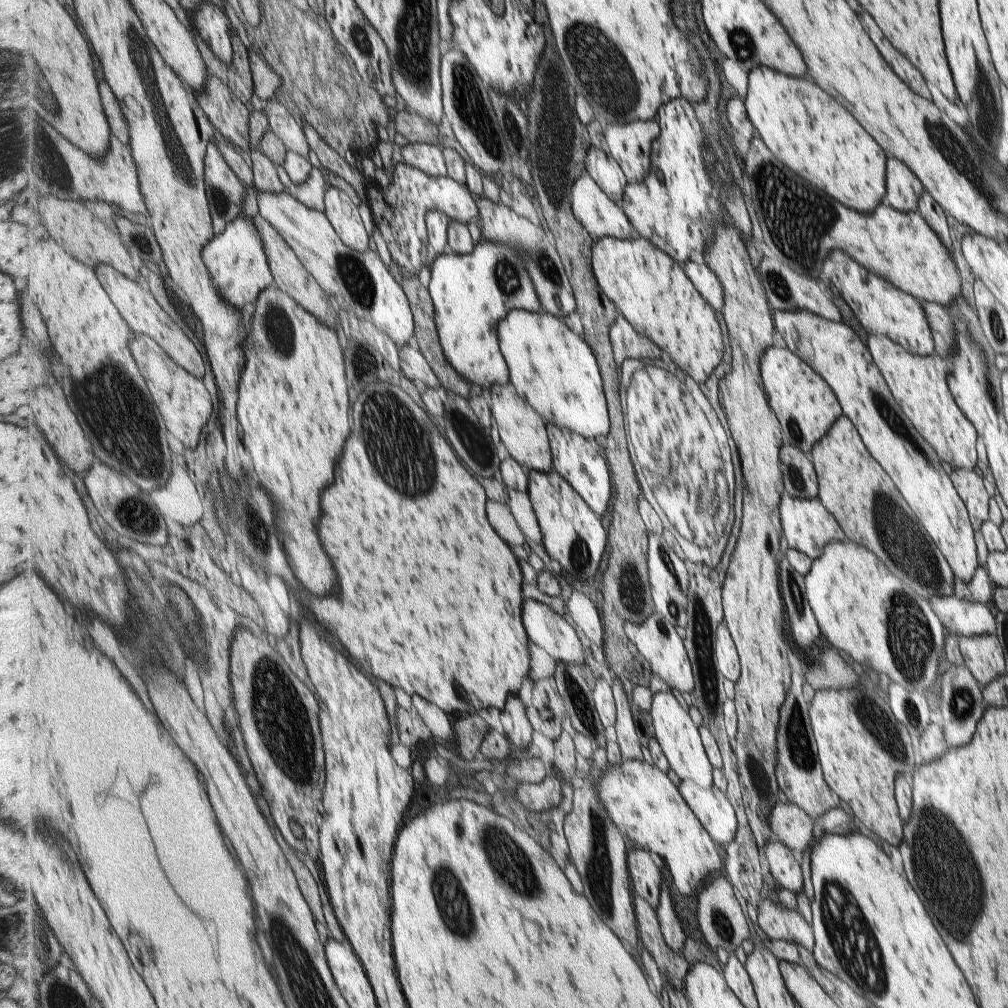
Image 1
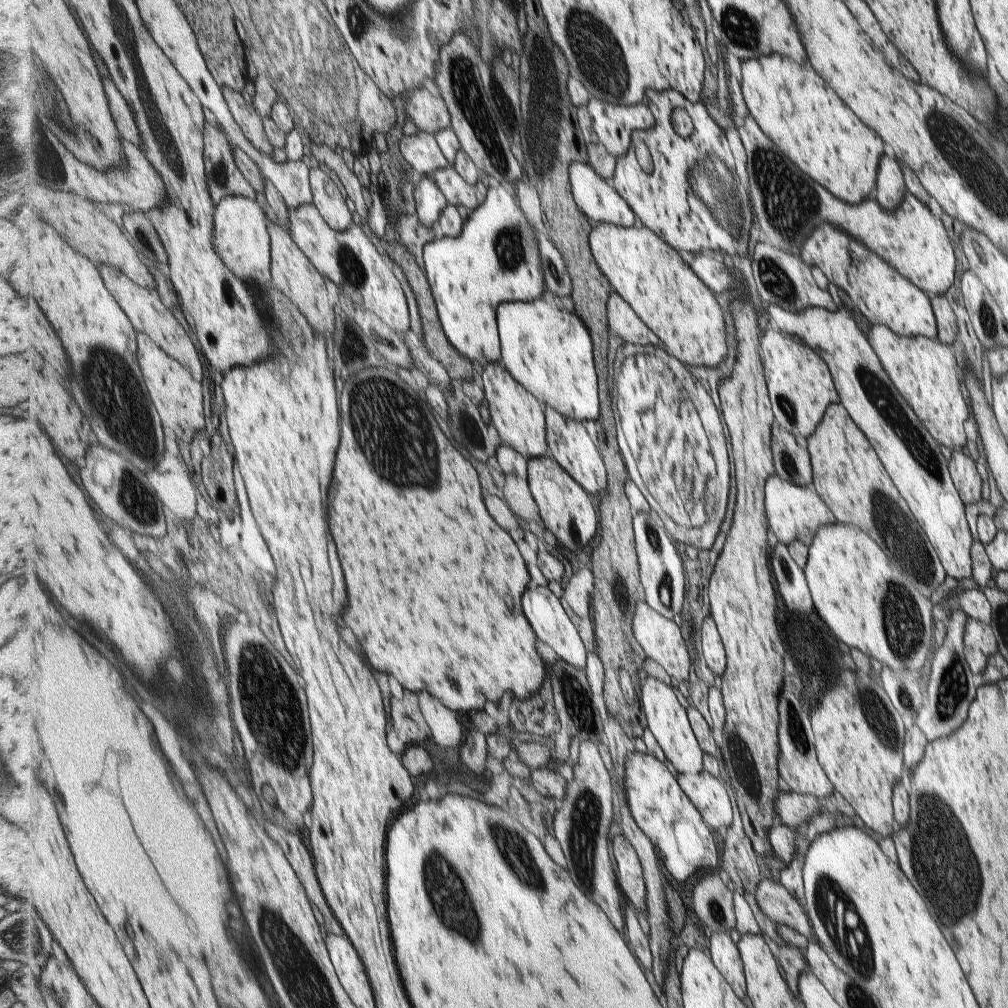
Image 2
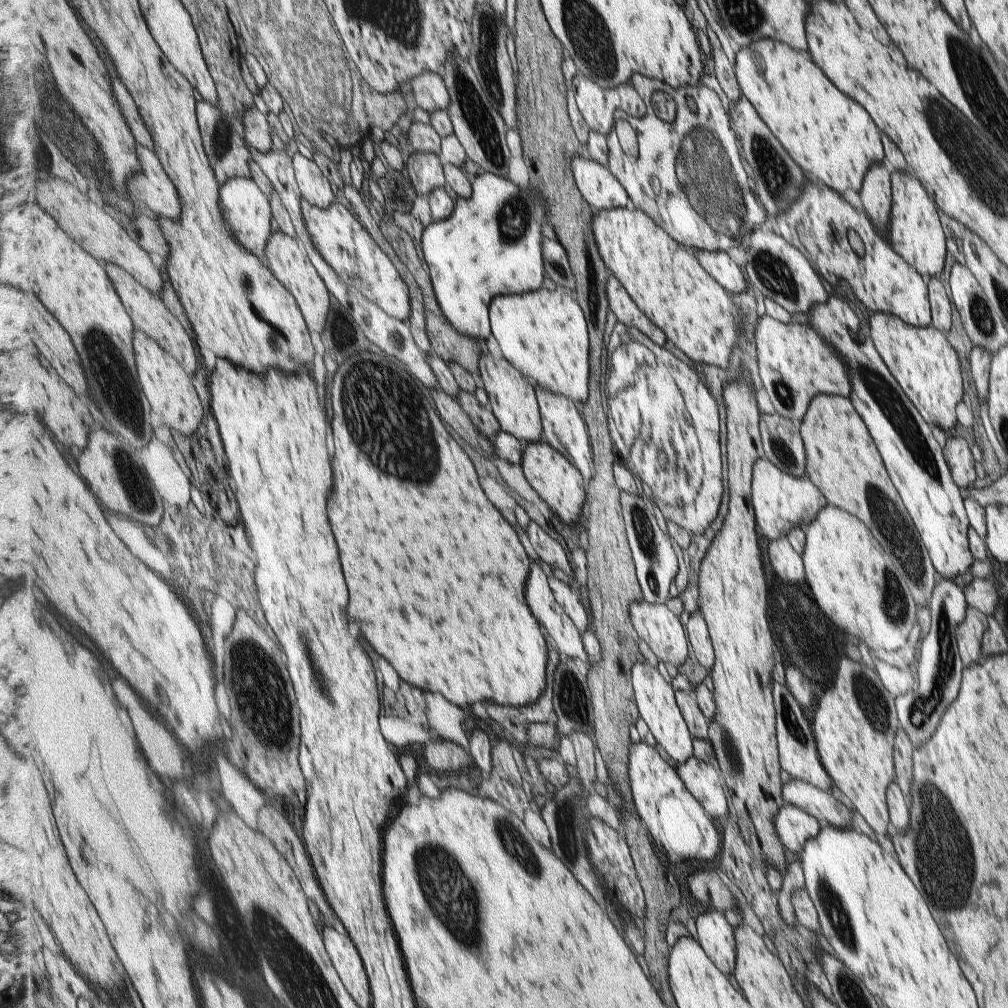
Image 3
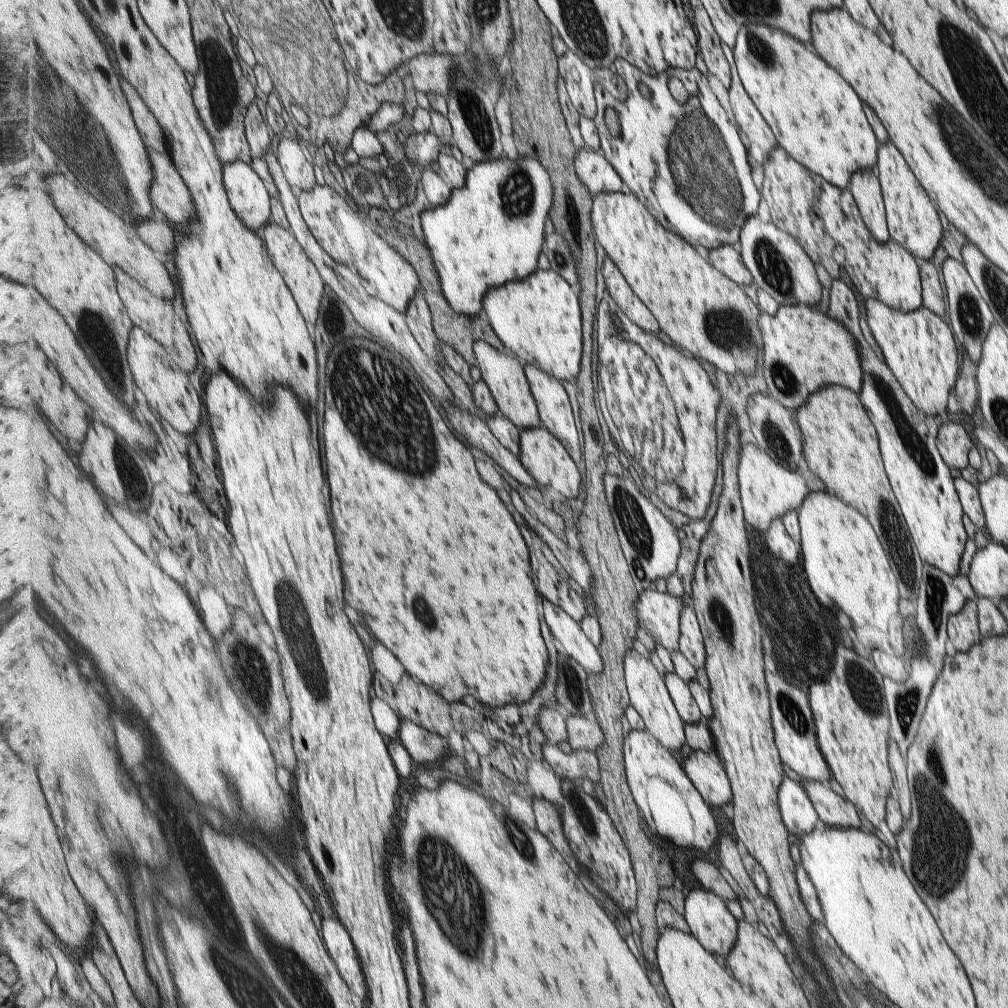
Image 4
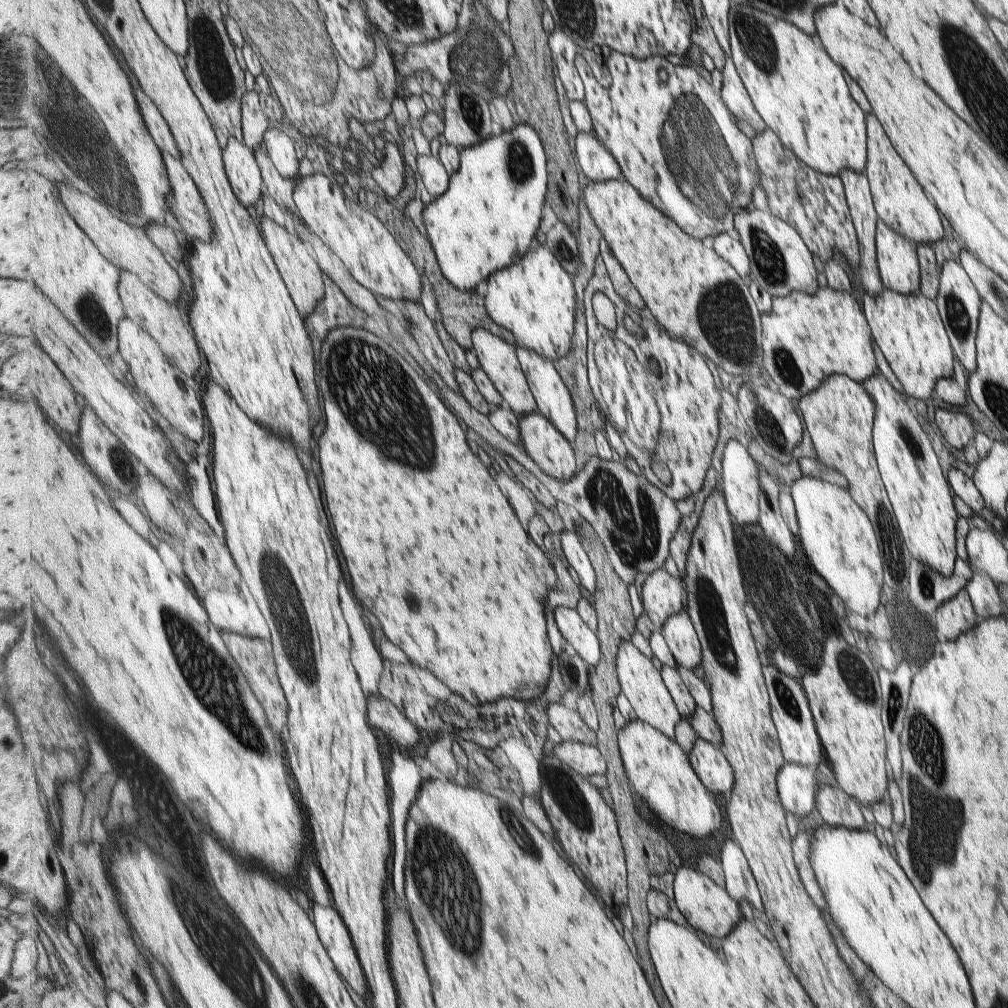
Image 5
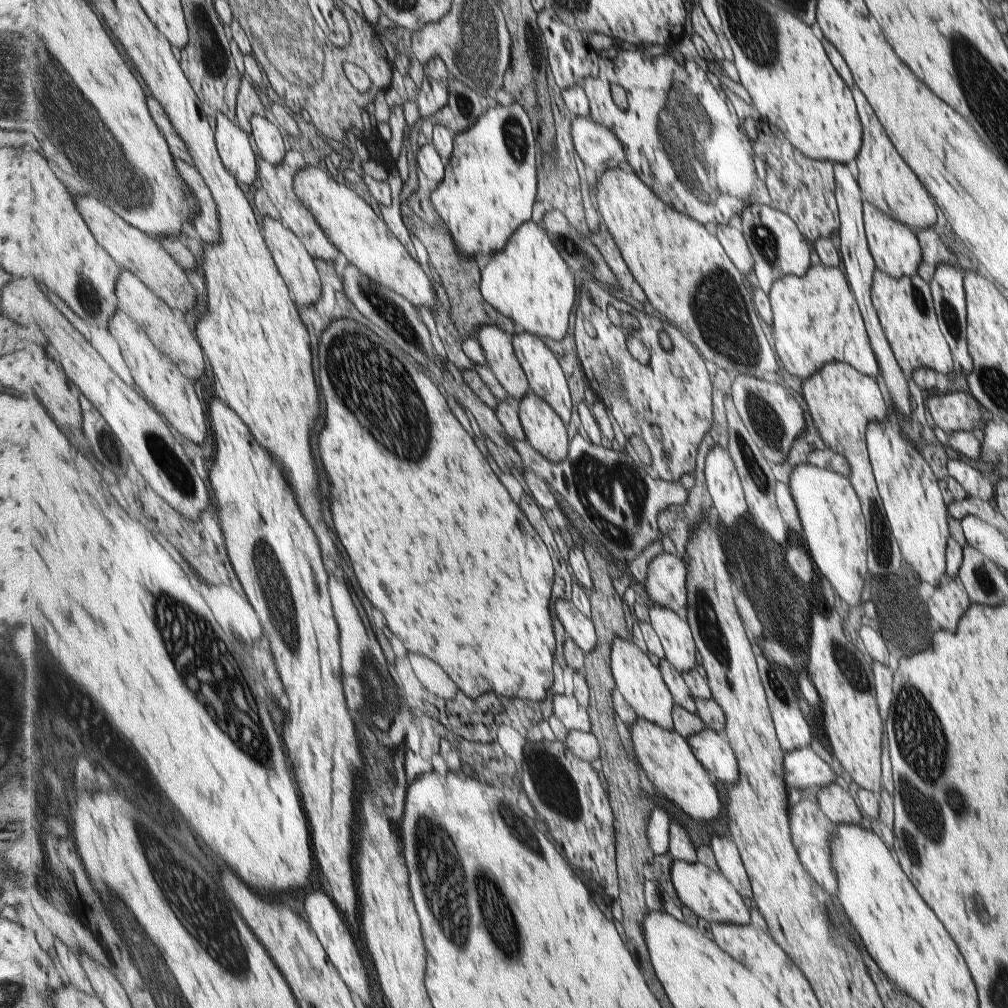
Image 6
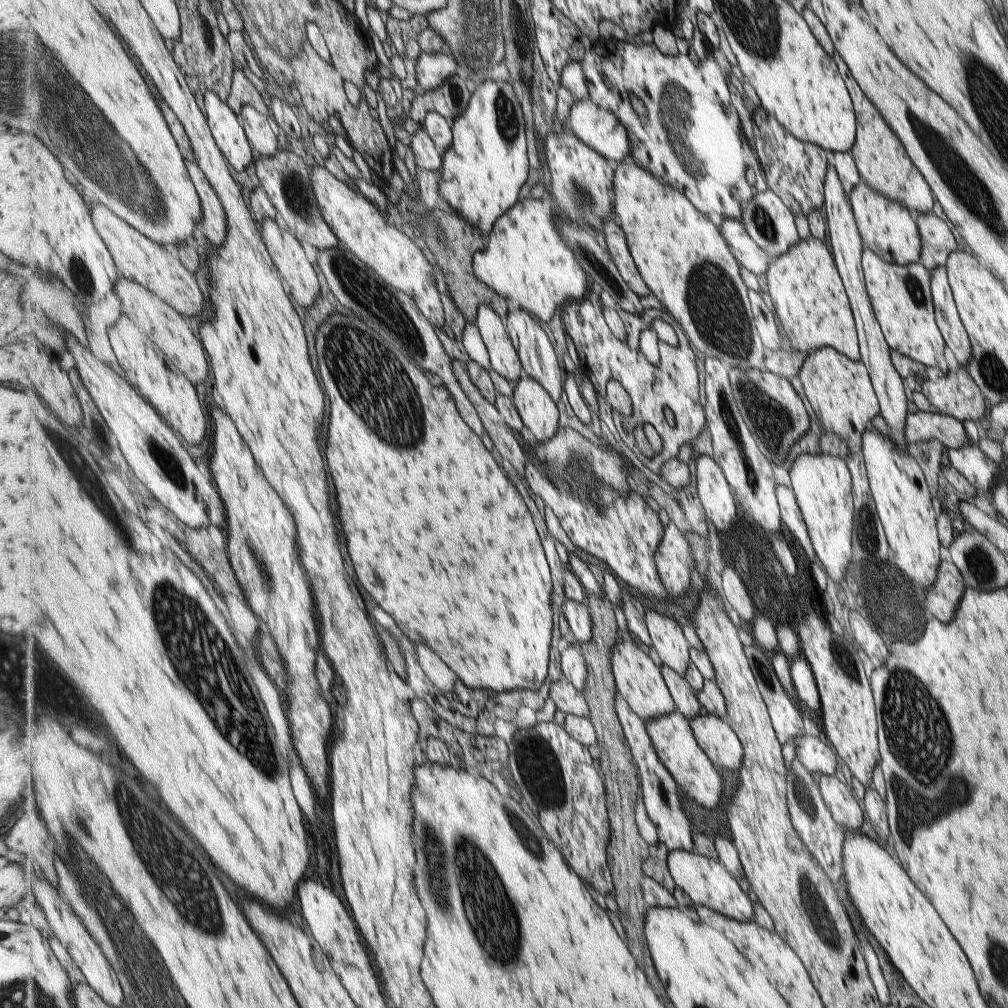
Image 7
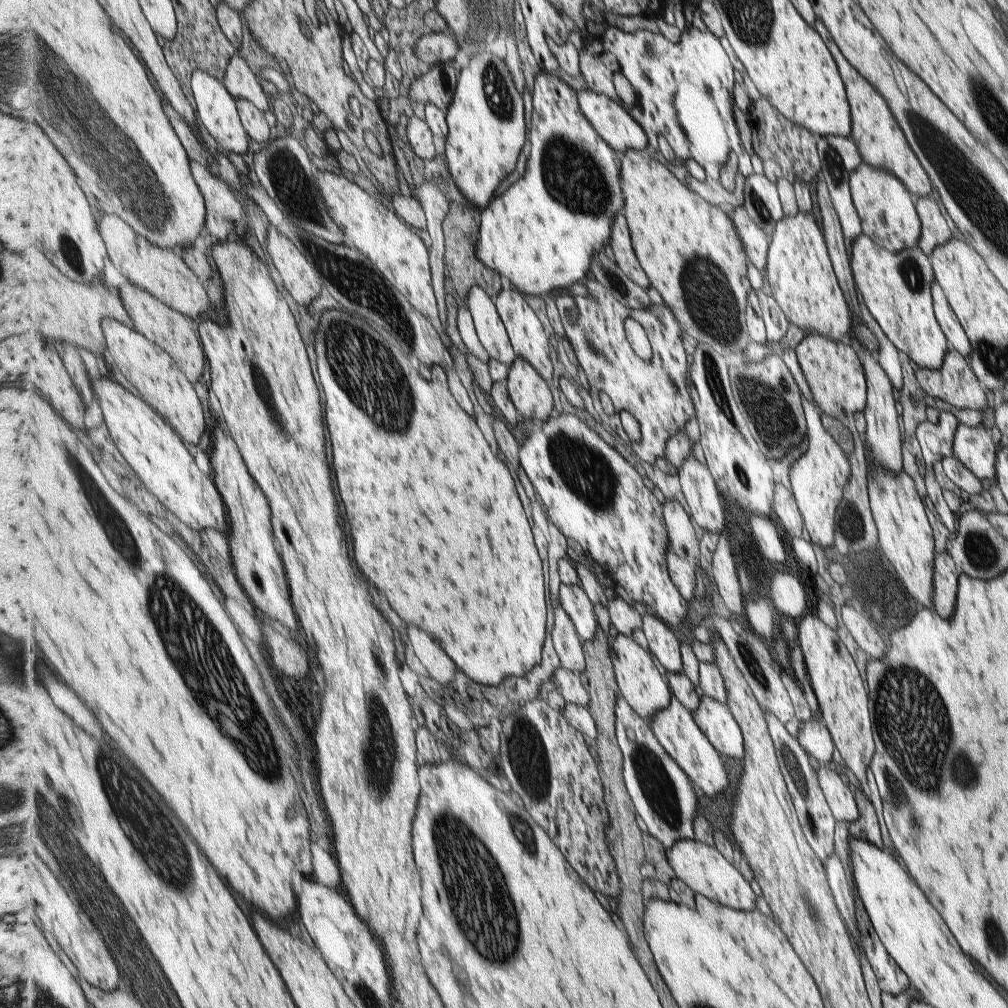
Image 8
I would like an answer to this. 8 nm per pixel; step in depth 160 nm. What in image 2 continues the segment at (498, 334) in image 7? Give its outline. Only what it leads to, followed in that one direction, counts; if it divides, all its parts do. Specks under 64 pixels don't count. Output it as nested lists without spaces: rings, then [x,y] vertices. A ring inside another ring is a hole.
[[[489,362],[480,371],[492,417],[491,422],[497,428],[502,443],[513,446],[528,460],[550,454],[545,407],[540,404],[540,401],[521,382],[517,382],[505,366],[497,362]]]

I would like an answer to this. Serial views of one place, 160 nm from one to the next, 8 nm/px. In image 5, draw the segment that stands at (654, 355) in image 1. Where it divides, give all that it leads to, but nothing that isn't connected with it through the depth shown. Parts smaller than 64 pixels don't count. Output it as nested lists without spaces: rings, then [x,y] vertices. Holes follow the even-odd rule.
[[[602,237],[599,241],[599,247],[600,255],[604,260],[605,266],[608,268],[608,273],[619,296],[621,296],[625,302],[629,302],[629,304],[633,304],[633,306],[639,309],[645,308],[645,299],[641,296],[641,293],[637,290],[637,287],[633,284],[627,272],[625,272],[623,265],[615,256],[611,245],[605,240],[605,237]]]

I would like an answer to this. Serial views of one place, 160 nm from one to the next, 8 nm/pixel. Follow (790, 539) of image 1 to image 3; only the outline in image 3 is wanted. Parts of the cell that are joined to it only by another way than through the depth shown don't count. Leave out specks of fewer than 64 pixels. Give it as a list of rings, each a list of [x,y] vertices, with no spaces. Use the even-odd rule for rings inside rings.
[[[764,457],[757,458],[753,464],[752,502],[756,525],[765,540],[774,540],[786,535],[795,526],[804,528],[817,516],[826,501],[817,488],[804,477],[793,477],[781,472]]]

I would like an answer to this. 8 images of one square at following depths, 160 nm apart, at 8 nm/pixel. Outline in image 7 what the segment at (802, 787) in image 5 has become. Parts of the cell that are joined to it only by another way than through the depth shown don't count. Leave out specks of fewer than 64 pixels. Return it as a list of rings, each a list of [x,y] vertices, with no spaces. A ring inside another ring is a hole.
[[[803,735],[795,741],[795,758],[811,774],[834,775],[835,765],[840,763],[835,759],[835,752],[823,737]]]

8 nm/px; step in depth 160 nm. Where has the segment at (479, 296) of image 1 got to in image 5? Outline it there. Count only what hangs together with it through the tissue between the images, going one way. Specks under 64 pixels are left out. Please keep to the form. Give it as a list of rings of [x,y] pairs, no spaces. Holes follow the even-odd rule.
[[[533,124],[519,126],[513,132],[496,130],[481,144],[460,151],[461,166],[450,177],[447,192],[422,210],[428,236],[435,249],[444,277],[463,293],[471,293],[497,271],[517,264],[534,248],[539,224],[543,222],[543,206],[548,198],[550,181],[548,154]]]

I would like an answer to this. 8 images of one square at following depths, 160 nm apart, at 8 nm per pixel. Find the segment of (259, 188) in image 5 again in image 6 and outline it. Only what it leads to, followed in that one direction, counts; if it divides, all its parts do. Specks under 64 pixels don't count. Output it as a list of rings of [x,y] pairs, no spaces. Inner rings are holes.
[[[223,113],[218,114],[214,126],[216,143],[224,165],[239,184],[251,186],[259,176],[259,164],[248,133]]]

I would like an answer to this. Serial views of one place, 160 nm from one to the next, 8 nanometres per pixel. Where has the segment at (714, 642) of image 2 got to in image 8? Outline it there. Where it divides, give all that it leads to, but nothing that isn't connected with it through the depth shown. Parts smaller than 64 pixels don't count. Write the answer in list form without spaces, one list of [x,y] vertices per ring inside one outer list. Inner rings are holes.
[[[645,614],[643,620],[642,630],[648,640],[650,651],[657,656],[659,664],[667,672],[683,673],[682,644],[677,634],[657,615]]]

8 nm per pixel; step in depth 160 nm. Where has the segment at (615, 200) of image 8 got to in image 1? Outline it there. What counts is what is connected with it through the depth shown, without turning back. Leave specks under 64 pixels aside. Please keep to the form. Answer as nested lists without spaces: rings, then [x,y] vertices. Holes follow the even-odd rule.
[[[511,310],[507,319],[501,320],[499,334],[510,382],[519,396],[541,414],[547,426],[555,424],[587,439],[607,437],[611,430],[607,395],[600,364],[591,345],[569,330],[561,317],[544,310]]]

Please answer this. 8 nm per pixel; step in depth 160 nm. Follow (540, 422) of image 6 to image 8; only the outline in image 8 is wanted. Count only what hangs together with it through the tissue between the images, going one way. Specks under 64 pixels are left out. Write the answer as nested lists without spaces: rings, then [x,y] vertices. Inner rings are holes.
[[[518,357],[509,374],[507,386],[521,416],[547,421],[555,415],[550,384],[529,361]]]

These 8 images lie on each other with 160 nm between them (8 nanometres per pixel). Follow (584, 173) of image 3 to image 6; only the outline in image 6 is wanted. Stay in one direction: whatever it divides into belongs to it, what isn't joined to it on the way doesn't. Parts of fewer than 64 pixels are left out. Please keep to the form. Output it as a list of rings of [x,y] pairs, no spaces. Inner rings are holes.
[[[591,116],[576,117],[572,121],[572,137],[574,148],[593,176],[626,166],[627,155],[620,138]]]

